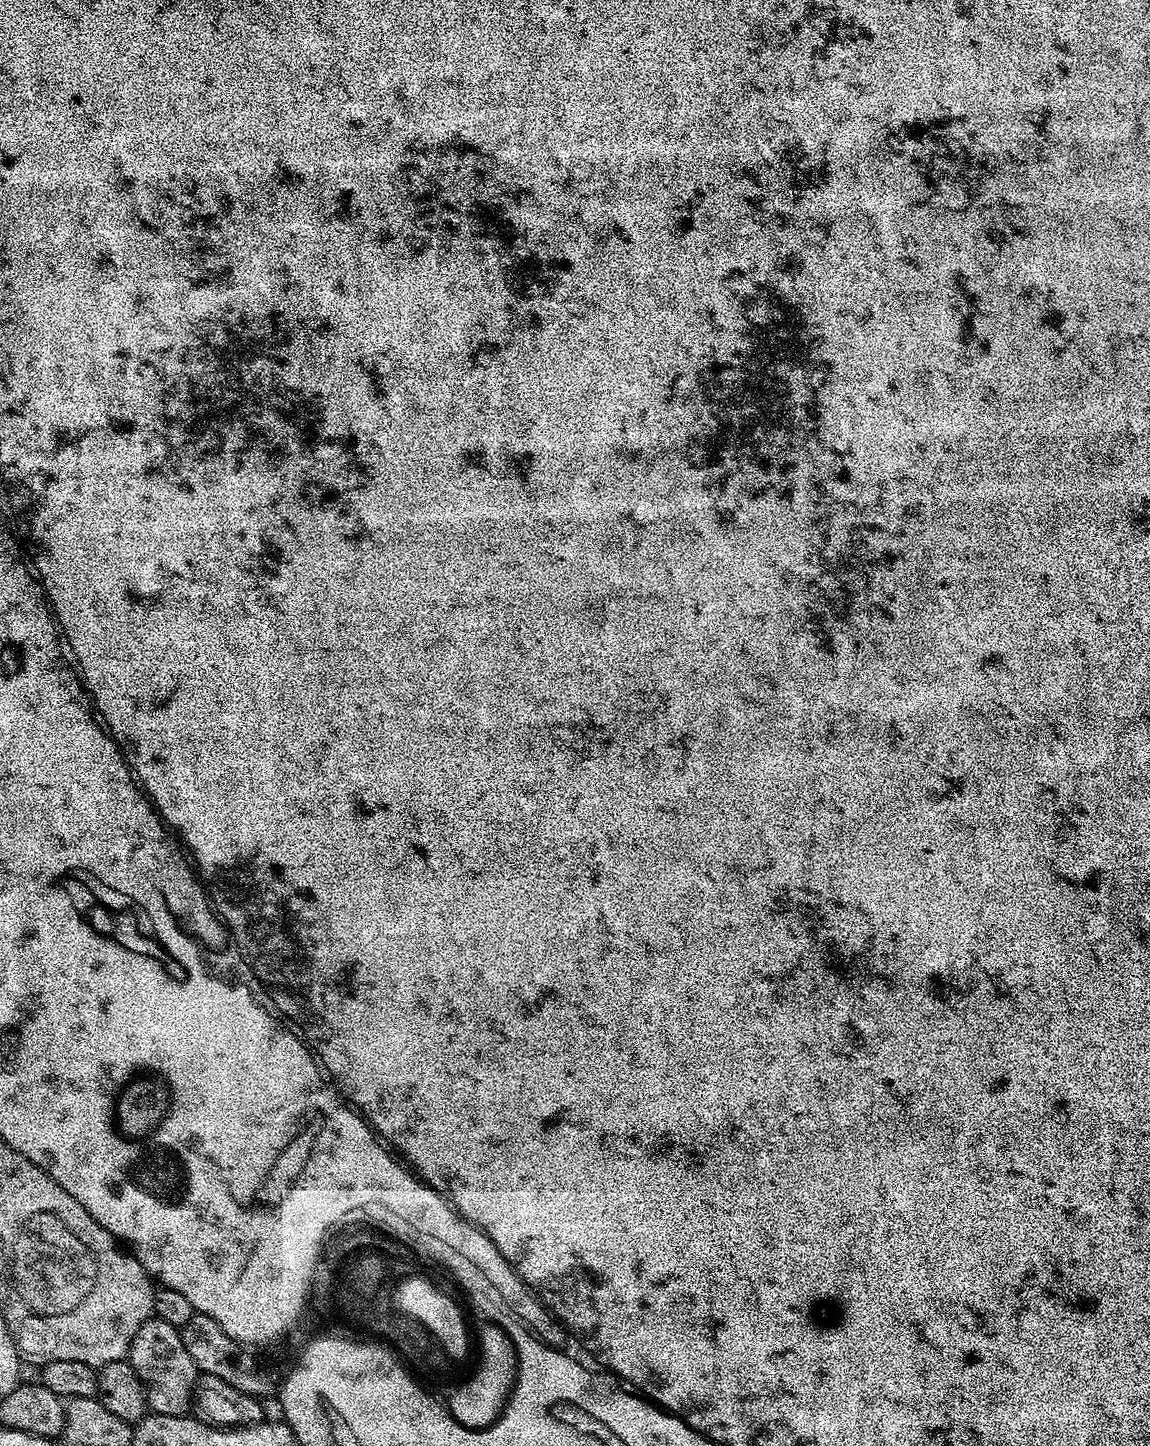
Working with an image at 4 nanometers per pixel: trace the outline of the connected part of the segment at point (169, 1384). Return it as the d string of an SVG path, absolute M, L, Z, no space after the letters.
M155 1318L146 1321L134 1334L134 1342L130 1342L127 1361L134 1366L134 1374L144 1387L144 1393L148 1399L148 1407L158 1416L183 1416L192 1408L192 1392L196 1388L198 1375L190 1354L186 1354L186 1346L180 1337L180 1329L170 1326L170 1322L162 1322Z

